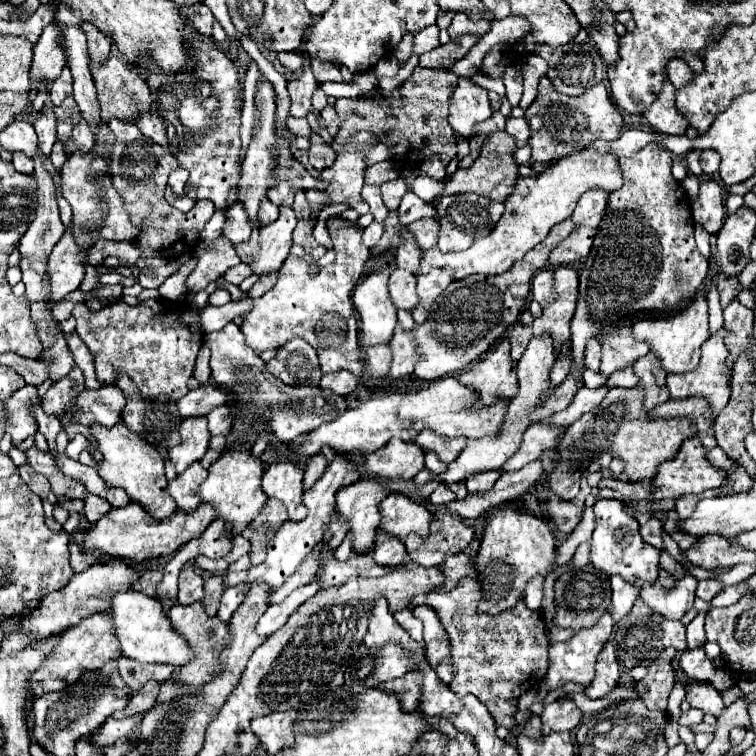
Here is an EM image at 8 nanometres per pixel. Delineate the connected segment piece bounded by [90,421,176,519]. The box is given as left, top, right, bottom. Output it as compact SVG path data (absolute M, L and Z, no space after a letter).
M122 421L116 423L112 429L102 425L92 425L90 431L98 443L98 451L102 453L102 461L96 463L100 477L112 487L122 487L132 497L132 501L140 503L152 517L156 519L170 517L176 511L176 501L172 501L166 489L168 483L164 475L162 455L150 443L146 443L136 433L132 433Z

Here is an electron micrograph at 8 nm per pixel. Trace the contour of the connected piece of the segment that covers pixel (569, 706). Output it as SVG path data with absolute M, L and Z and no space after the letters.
M572 699L554 701L544 707L542 711L542 733L548 735L550 731L572 731L580 721L584 713L574 705Z

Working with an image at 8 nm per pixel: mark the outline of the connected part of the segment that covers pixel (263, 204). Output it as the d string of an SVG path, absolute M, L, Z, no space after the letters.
M264 197L264 201L260 201L260 211L258 211L260 225L272 223L272 221L276 221L276 217L278 217L278 205L274 205L268 197Z

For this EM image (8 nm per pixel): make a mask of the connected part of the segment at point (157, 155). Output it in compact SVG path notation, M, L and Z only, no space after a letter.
M110 121L108 127L118 139L118 143L114 145L114 153L110 155L112 183L116 185L116 189L122 191L126 209L130 211L132 219L140 225L140 237L136 237L136 243L134 243L140 251L140 257L176 259L182 253L190 253L192 247L196 247L196 243L200 241L200 233L206 221L216 211L214 203L208 199L200 199L188 213L182 213L170 207L164 201L164 187L168 181L168 175L174 169L178 169L176 157L168 149L146 139L136 125L122 123L122 121Z

